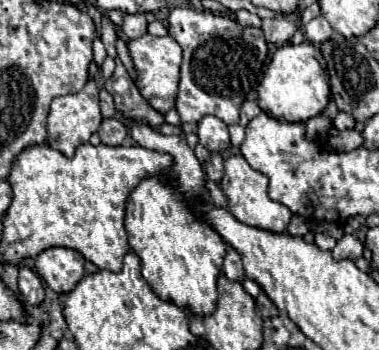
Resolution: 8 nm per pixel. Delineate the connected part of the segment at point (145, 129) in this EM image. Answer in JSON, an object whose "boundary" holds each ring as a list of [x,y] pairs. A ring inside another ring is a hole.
{"boundary":[[[131,120],[131,138],[143,148],[165,152],[175,158],[167,176],[151,176],[143,180],[127,202],[125,228],[129,234],[129,246],[141,258],[143,278],[161,300],[195,316],[209,316],[217,306],[217,278],[225,260],[225,242],[209,224],[201,222],[189,206],[189,198],[207,194],[203,184],[205,172],[181,136],[163,136],[151,126]]]}

